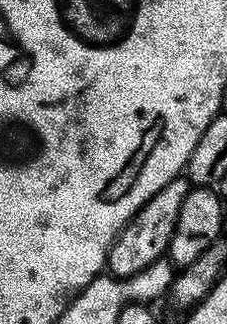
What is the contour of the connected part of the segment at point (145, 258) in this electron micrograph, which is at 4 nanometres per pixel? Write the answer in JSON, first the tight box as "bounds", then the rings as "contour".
{"bounds":[106,175,190,277],"contour":[[[187,175],[177,176],[175,180],[162,186],[162,190],[158,190],[158,194],[151,196],[139,208],[135,216],[124,225],[116,238],[116,243],[108,252],[106,261],[107,271],[113,277],[136,275],[142,266],[152,264],[167,253],[170,242],[174,238],[174,226],[178,226],[178,210],[182,210],[182,202],[186,202],[189,187],[190,181]]]}

